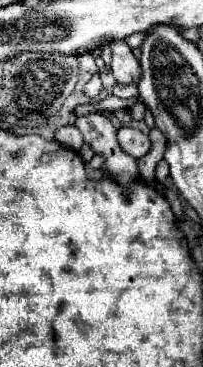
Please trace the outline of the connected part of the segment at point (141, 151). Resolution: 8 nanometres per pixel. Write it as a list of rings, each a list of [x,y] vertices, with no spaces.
[[[121,127],[117,133],[119,145],[125,153],[129,153],[135,159],[141,159],[149,149],[151,149],[151,141],[145,133],[141,133],[139,129],[129,129],[129,127]]]

